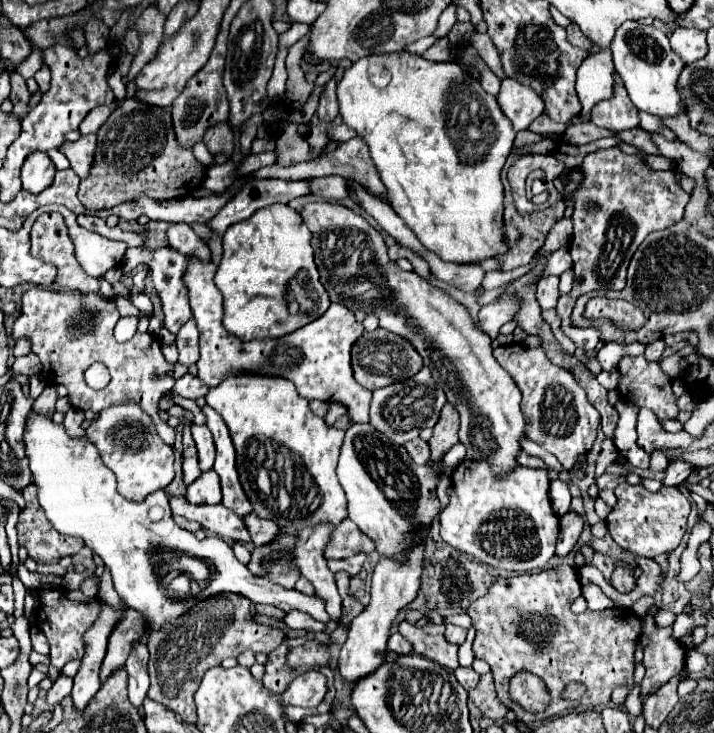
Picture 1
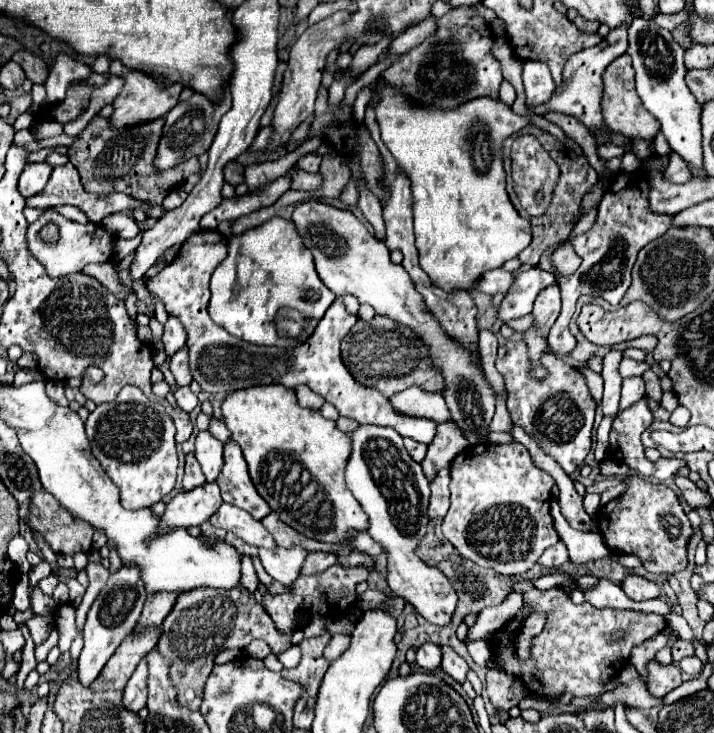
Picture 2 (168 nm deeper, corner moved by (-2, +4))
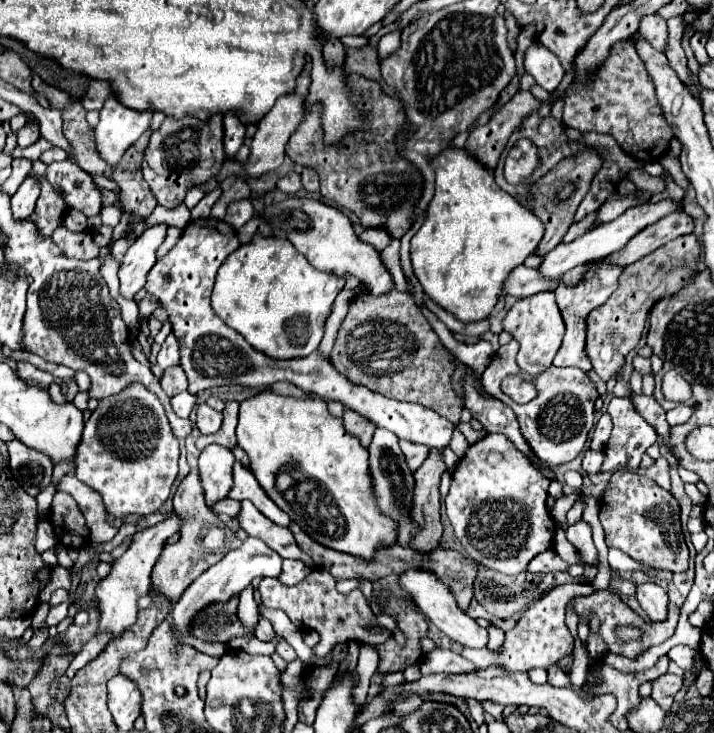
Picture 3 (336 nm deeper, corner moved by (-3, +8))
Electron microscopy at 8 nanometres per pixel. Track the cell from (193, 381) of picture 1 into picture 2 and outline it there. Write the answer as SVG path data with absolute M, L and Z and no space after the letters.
M178 388L174 398L176 398L178 408L182 408L184 412L192 412L196 408L196 404L198 404L198 398L196 398L196 394L192 394L190 388Z

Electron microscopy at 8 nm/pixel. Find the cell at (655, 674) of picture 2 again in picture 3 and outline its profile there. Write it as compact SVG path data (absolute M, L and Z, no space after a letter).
M663 674L659 676L655 682L653 682L653 692L651 692L651 698L663 708L663 710L669 710L671 704L673 704L673 698L675 694L679 692L683 684L683 678L675 676L675 674Z

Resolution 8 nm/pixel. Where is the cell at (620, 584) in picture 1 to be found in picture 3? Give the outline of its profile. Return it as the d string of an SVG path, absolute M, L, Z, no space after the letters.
M655 582L637 584L635 596L651 620L665 620L667 618L667 602L669 600L667 600L667 592L659 584L655 584Z

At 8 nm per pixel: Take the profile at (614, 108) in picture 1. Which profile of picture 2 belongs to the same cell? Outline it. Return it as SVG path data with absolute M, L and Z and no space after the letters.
M628 54L616 58L604 70L604 98L602 98L602 118L610 132L622 134L628 140L654 140L660 132L660 122L642 106L634 88L634 68Z

